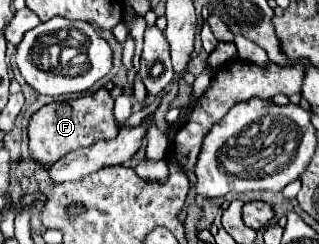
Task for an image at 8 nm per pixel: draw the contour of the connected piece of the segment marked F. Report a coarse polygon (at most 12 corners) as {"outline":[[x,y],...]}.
{"outline":[[105,87],[55,101],[29,119],[31,157],[51,167],[113,139]]}

